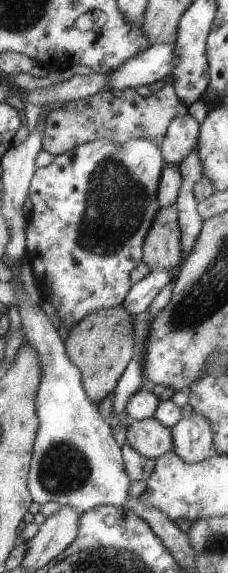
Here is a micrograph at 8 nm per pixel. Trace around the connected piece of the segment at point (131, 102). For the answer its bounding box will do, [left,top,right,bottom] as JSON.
[43,83,189,157]

